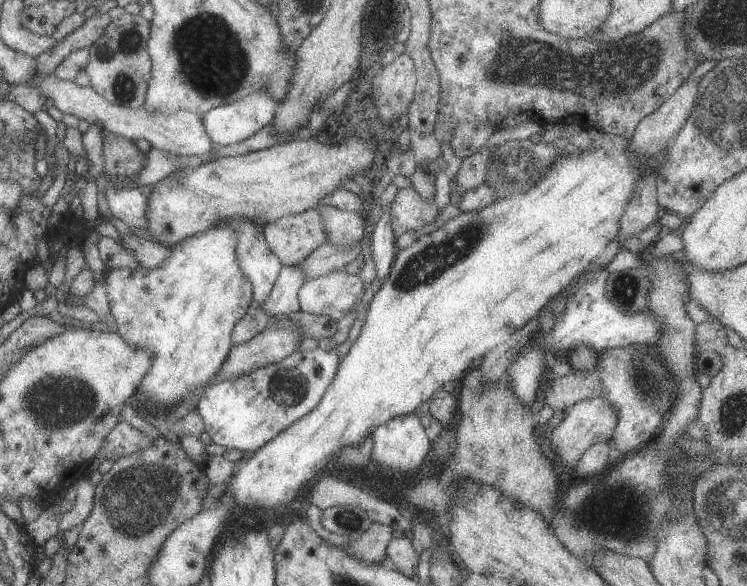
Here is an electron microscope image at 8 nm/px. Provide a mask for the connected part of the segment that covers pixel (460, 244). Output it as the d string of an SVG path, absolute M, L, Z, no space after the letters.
M609 136L610 141L604 142L601 145L597 145L598 142L592 141L592 147L589 150L577 150L572 149L571 151L567 150L566 155L559 155L549 166L546 170L546 173L540 176L540 179L538 181L535 181L532 185L526 186L521 190L515 190L512 193L509 193L503 197L496 198L491 204L485 205L482 209L479 209L477 212L467 212L463 211L459 215L456 215L452 219L449 219L441 226L440 228L437 228L437 230L420 236L416 241L413 241L409 246L402 250L397 250L396 255L393 261L393 264L391 265L391 270L389 271L389 274L386 276L386 281L384 284L382 284L378 291L373 295L372 299L367 302L367 310L366 310L366 319L364 321L363 326L360 328L360 332L358 336L356 337L356 340L353 341L353 344L349 347L348 351L346 352L346 355L339 361L337 370L335 371L335 376L333 377L333 380L331 381L331 384L327 387L327 390L323 393L323 396L321 397L321 400L315 405L315 408L311 412L308 412L305 416L302 416L301 418L298 418L295 422L292 422L288 428L283 429L280 433L277 433L269 442L266 442L263 446L260 446L254 454L248 458L247 460L243 460L239 467L237 472L234 476L231 476L227 481L229 481L229 485L227 487L227 490L225 494L223 494L223 502L225 500L229 500L231 502L231 506L255 506L255 507L264 507L264 508L271 508L273 506L281 506L281 504L287 504L293 500L293 498L298 497L297 494L299 494L301 491L306 488L305 484L307 482L313 482L313 476L327 464L327 461L341 446L347 446L347 444L357 444L359 440L361 440L361 436L370 435L371 431L379 424L383 424L383 422L387 422L388 420L391 420L391 418L401 415L406 415L407 413L413 413L413 410L421 404L421 402L425 401L427 402L431 396L433 396L433 393L435 391L439 391L439 388L445 382L456 382L458 383L459 380L461 380L463 374L468 370L469 366L471 366L474 363L478 363L479 360L482 358L482 356L487 352L490 351L492 348L495 348L498 344L501 344L502 342L505 342L505 339L517 329L520 329L527 321L530 321L533 317L538 316L539 310L541 308L545 308L546 304L551 301L555 296L559 295L561 292L563 292L565 286L567 284L570 284L574 278L576 278L578 275L581 275L582 272L584 272L585 268L587 268L588 264L591 264L597 256L599 256L599 252L603 250L604 246L607 246L611 240L615 239L618 234L618 228L620 227L620 216L624 213L625 207L627 206L627 203L630 201L630 198L632 197L633 191L634 191L634 185L638 181L638 179L642 176L642 172L640 169L642 168L642 164L640 163L640 158L638 157L638 154L635 151L632 151L629 147L622 148L621 142L612 142L612 137Z

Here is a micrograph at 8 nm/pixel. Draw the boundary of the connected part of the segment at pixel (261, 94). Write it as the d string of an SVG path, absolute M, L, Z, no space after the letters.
M264 89L253 91L251 94L244 96L237 102L232 102L228 105L221 105L207 112L200 113L199 118L203 123L207 136L218 146L227 146L227 144L237 143L240 140L245 140L248 136L255 134L257 130L272 122L276 102L271 98Z

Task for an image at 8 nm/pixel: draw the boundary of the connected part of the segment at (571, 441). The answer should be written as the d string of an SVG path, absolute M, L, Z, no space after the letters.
M601 397L577 401L563 413L564 417L548 432L548 447L560 460L560 463L555 461L557 470L560 473L572 474L585 450L592 444L605 443L612 438L616 414L613 407Z

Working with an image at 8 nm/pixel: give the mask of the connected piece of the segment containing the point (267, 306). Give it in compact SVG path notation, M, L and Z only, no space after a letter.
M282 265L267 300L257 306L271 316L271 320L299 311L298 290L305 281L306 276L298 265Z

